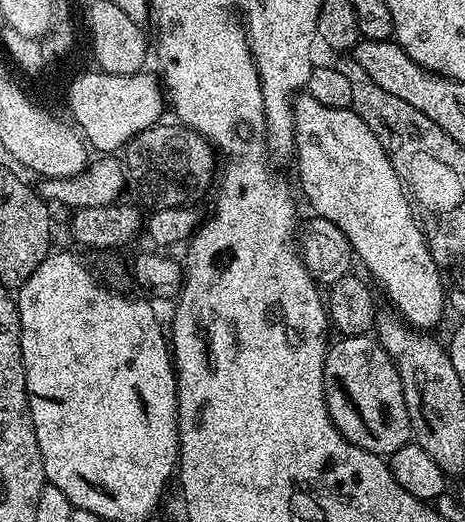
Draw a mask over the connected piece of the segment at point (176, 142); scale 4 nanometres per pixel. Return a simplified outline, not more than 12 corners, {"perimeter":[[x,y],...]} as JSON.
{"perimeter":[[179,122],[122,152],[148,210],[191,205],[213,187],[212,141]]}

